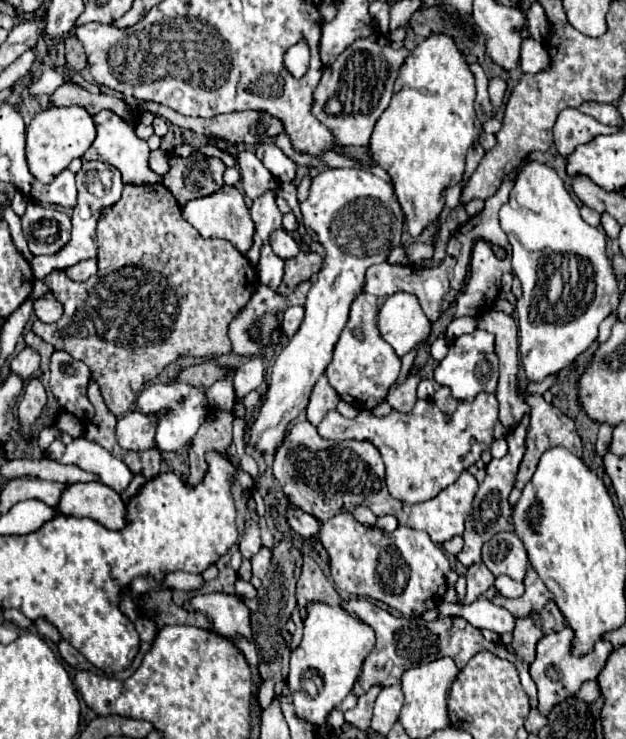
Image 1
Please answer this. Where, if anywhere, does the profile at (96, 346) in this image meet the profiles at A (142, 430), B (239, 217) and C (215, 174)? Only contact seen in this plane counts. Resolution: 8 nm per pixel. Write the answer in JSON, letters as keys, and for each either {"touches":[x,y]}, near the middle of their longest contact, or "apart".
{"A":{"touches":[126,412]},"B":{"touches":[209,238]},"C":{"touches":[171,194]}}

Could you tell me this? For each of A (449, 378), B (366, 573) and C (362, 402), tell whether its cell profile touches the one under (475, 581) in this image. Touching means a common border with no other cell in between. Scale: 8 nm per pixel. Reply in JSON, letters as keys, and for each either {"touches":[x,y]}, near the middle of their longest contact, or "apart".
{"A":"apart","B":"apart","C":"apart"}

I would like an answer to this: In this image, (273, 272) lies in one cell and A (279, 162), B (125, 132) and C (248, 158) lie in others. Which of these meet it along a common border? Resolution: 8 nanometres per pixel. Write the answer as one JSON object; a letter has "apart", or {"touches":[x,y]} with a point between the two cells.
{"A":"apart","B":"apart","C":"apart"}

